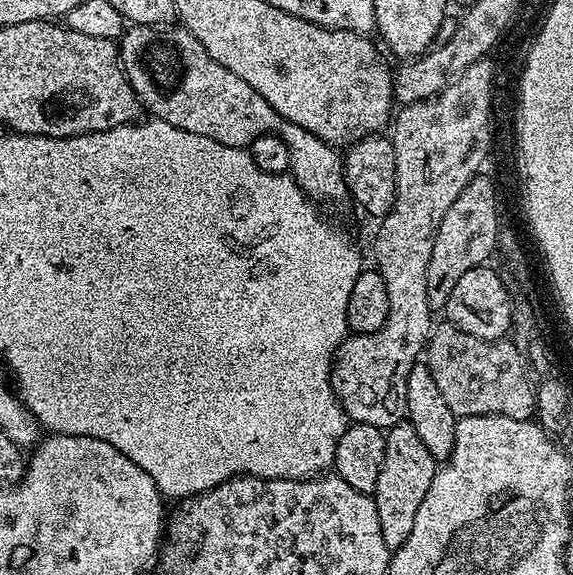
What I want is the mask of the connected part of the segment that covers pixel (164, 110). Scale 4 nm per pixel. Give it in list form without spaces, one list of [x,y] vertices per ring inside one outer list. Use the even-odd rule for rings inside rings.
[[[167,24],[164,26],[135,26],[131,25],[126,33],[120,39],[120,61],[122,71],[126,73],[126,79],[130,81],[130,87],[136,92],[139,102],[147,111],[151,110],[153,117],[160,122],[172,124],[172,128],[184,128],[184,132],[196,132],[196,136],[208,136],[208,140],[219,142],[220,144],[228,144],[229,146],[249,147],[252,140],[256,140],[265,134],[275,134],[280,140],[284,140],[284,144],[288,144],[288,156],[290,157],[289,173],[298,181],[298,187],[304,193],[313,198],[315,203],[322,202],[338,202],[343,197],[347,197],[346,189],[346,173],[342,171],[343,155],[339,153],[335,147],[329,146],[324,140],[320,140],[320,136],[316,136],[312,132],[308,132],[304,128],[300,128],[300,124],[292,124],[284,116],[280,116],[276,112],[276,108],[272,108],[272,104],[268,104],[268,100],[264,100],[264,96],[260,96],[260,92],[256,92],[256,88],[252,88],[252,84],[244,84],[244,80],[240,80],[240,76],[236,76],[236,72],[228,72],[228,68],[224,68],[224,64],[216,64],[216,60],[212,60],[212,56],[208,56],[208,52],[204,48],[204,44],[200,44],[200,40],[196,40],[196,36],[192,36],[192,32],[188,32],[185,26],[181,24]]]

